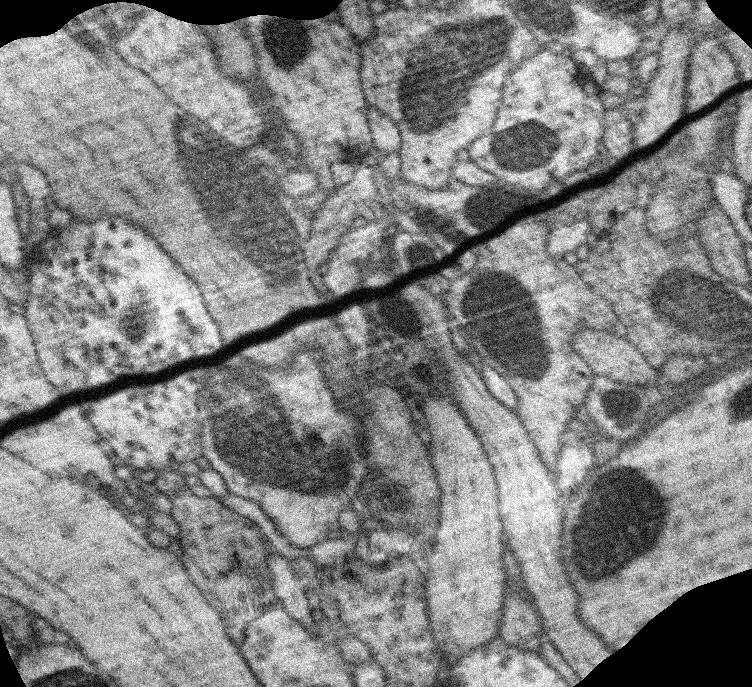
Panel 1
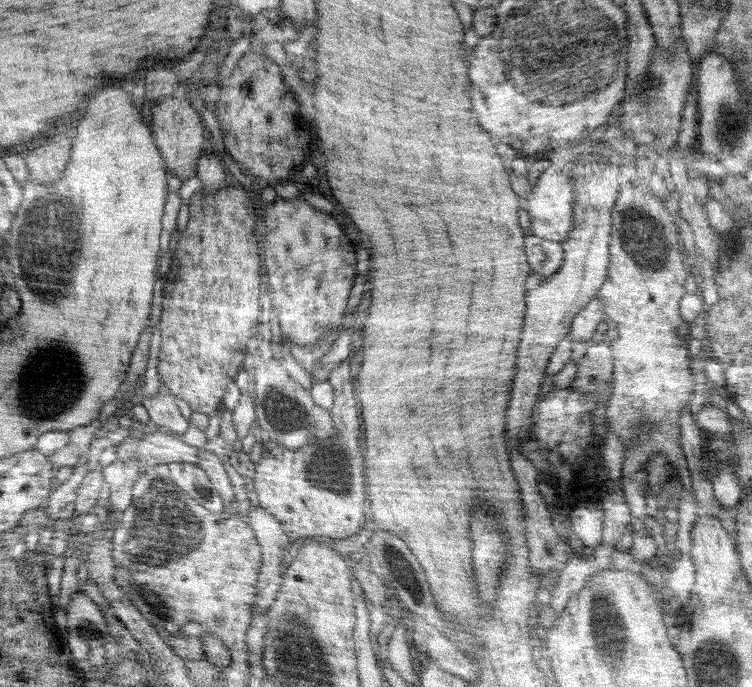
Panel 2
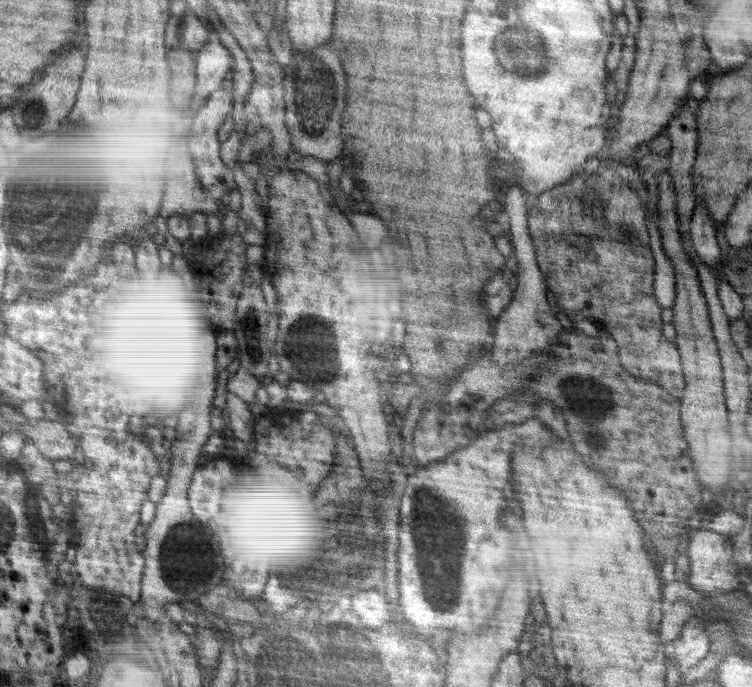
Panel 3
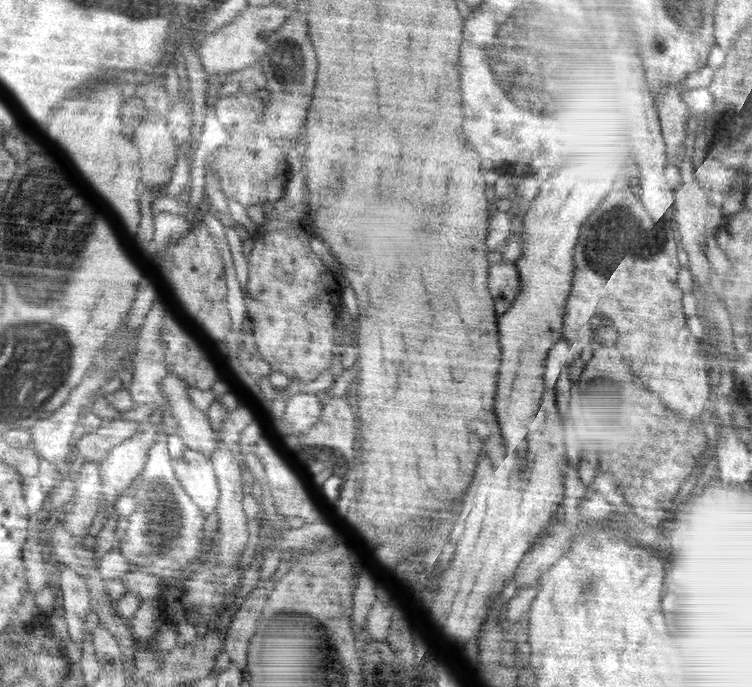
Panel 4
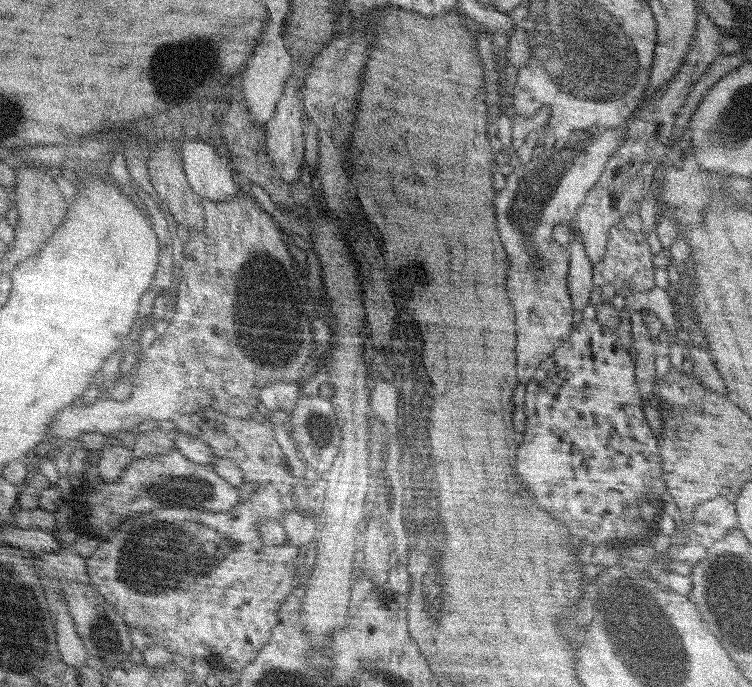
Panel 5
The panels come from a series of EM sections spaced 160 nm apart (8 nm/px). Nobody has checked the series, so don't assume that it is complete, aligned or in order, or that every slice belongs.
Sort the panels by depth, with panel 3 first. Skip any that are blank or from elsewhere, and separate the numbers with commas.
3, 4, 2, 5, 1

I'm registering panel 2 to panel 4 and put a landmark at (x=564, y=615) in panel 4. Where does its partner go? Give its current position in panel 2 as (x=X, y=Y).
(x=577, y=624)

